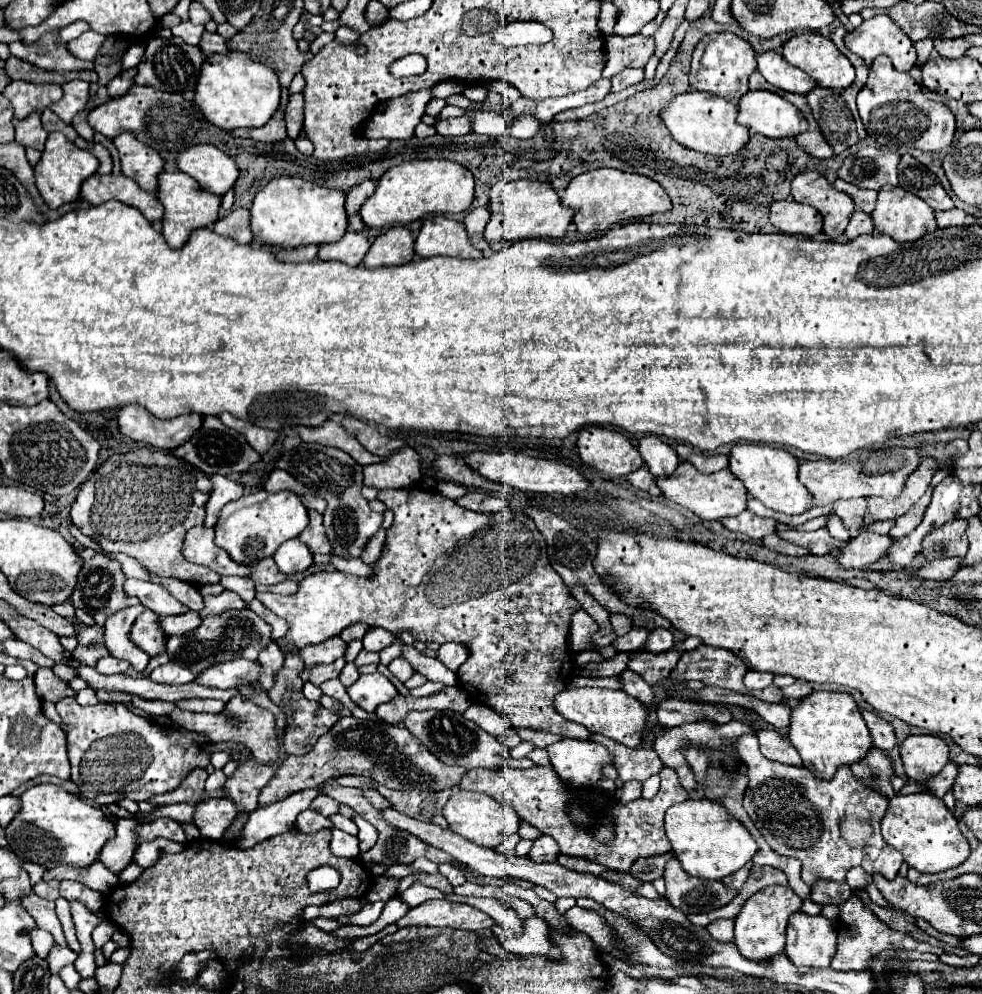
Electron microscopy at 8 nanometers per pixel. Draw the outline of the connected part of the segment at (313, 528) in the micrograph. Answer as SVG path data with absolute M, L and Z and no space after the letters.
M309 511L309 527L299 535L299 541L305 543L313 555L329 553L329 541L323 529L323 517L317 511Z

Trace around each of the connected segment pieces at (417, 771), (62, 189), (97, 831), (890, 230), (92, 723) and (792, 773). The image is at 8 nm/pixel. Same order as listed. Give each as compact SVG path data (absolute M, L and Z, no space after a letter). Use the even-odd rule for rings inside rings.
M351 715L341 717L325 735L321 735L309 753L301 757L287 757L277 775L261 789L259 805L263 807L295 791L323 785L327 779L337 775L365 775L391 789L441 791L457 787L465 773L467 769L463 767L439 761L405 727L389 725L385 721L361 721Z
M51 133L45 143L45 151L41 155L41 161L35 165L35 181L41 197L47 201L51 209L57 209L65 203L77 201L81 193L81 183L89 179L93 173L97 173L99 161L93 153L79 149L75 143L69 143L63 133Z
M35 785L27 789L19 799L21 809L5 831L9 847L21 861L39 863L47 869L63 863L87 867L97 859L101 847L111 837L115 837L115 825L101 809L85 803L81 797L67 793L57 785Z
M885 185L885 189L879 191L877 197L877 205L875 211L871 213L875 229L883 235L893 237L897 243L909 243L909 241L917 241L927 233L933 233L937 229L937 221L935 221L935 211L929 209L929 205L925 201L921 201L917 195L905 191L903 187L891 187Z
M65 697L57 703L57 711L63 723L67 725L65 733L67 733L67 753L71 761L71 781L79 787L81 797L93 799L97 805L117 803L125 797L131 797L135 801L147 801L151 795L175 789L191 769L209 765L209 755L195 741L195 739L205 741L205 737L185 729L173 729L149 723L147 719L135 715L125 705L97 703L91 707L81 707L73 697ZM143 747L149 747L147 761L143 761L137 755L135 759L129 757L123 759L123 763L117 763L117 759L105 755L107 751L121 751L121 749L139 751Z
M755 733L741 735L737 753L745 761L749 777L749 787L743 797L747 815L777 853L795 857L803 863L803 881L807 885L819 877L843 883L851 867L863 867L867 873L881 873L887 879L897 877L903 855L883 841L879 829L887 799L863 787L847 767L839 769L833 781L821 781L805 767L787 767L763 757ZM849 819L861 819L871 829L861 845L851 845L843 837L843 823Z

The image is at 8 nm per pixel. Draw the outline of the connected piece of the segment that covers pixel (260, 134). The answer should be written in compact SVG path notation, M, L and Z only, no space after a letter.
M271 119L267 125L259 127L259 129L251 129L251 139L255 141L263 141L263 143L277 143L283 141L287 137L285 133L285 123Z

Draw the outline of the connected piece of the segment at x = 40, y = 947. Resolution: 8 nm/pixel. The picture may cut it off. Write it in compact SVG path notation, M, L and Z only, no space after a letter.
M39 927L33 929L33 933L31 933L31 945L33 945L33 949L35 949L35 953L37 953L39 957L45 959L53 943L55 943L55 941L53 941L51 933L47 933L45 929L39 929Z

